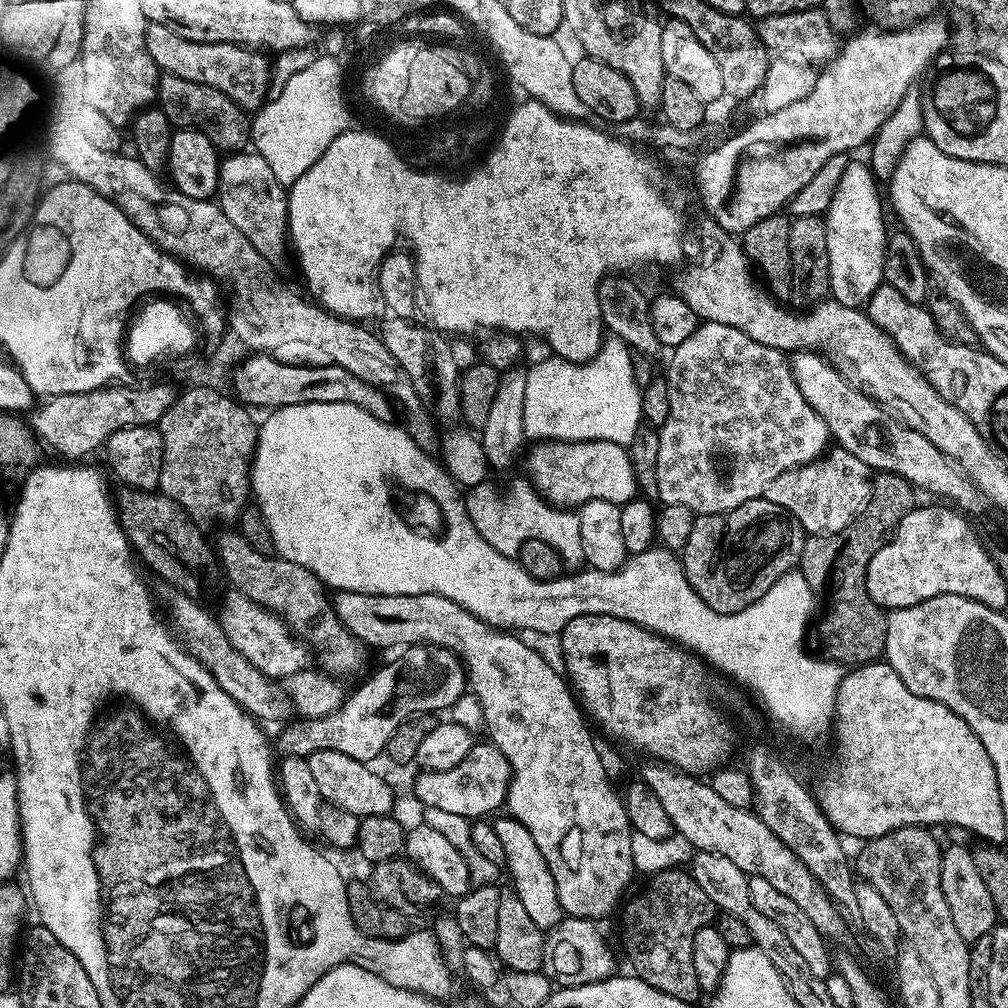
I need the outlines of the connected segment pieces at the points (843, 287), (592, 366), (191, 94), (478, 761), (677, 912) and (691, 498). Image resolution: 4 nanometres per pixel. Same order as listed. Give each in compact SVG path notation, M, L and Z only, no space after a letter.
M850 162L846 174L842 174L842 182L834 192L834 202L830 202L828 211L822 219L825 224L826 252L829 254L829 284L831 299L842 306L863 309L868 300L884 283L884 250L888 247L889 229L884 229L884 208L880 205L882 194L876 190L877 179L867 163Z
M609 335L600 353L584 364L572 364L569 360L551 358L552 360L538 361L533 368L529 367L526 378L526 410L522 412L525 437L532 442L605 440L625 446L631 444L634 434L642 426L640 410L642 390L635 384L633 357L628 345L623 344L617 336Z
M165 75L159 81L158 96L161 101L164 99L162 111L168 115L173 125L184 130L195 130L206 134L206 138L210 138L210 142L221 153L235 154L249 143L250 120L245 109L217 98L210 94L209 89L198 84L191 84L189 80L183 80L177 76Z
M491 742L473 743L471 750L452 769L441 772L421 771L416 780L416 796L424 808L447 810L469 818L488 818L505 807L512 781L510 762Z
M671 868L651 877L648 892L644 892L632 904L624 920L624 948L632 959L635 975L645 980L654 990L670 994L682 1002L695 1005L702 993L698 986L698 974L694 974L693 940L698 930L711 925L717 919L718 909L694 882L691 871Z
M702 322L697 325L694 334L686 338L678 347L671 349L672 361L668 364L666 379L670 394L670 414L664 424L659 425L660 445L658 446L658 466L656 467L656 483L654 492L660 495L661 505L673 504L686 506L691 512L701 516L713 516L719 512L729 512L751 500L763 497L766 486L778 478L778 474L786 474L792 468L801 468L804 464L812 464L820 459L830 448L830 433L826 422L806 402L802 390L796 381L789 357L785 353L774 350L770 346L762 346L762 342L754 342L742 330L734 330L734 326L722 326L722 322Z

